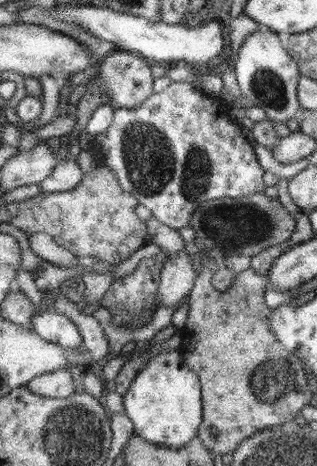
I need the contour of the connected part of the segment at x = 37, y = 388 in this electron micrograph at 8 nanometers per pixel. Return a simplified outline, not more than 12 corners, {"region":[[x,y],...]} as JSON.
{"region":[[68,367],[36,376],[33,393],[60,400],[76,392]]}

